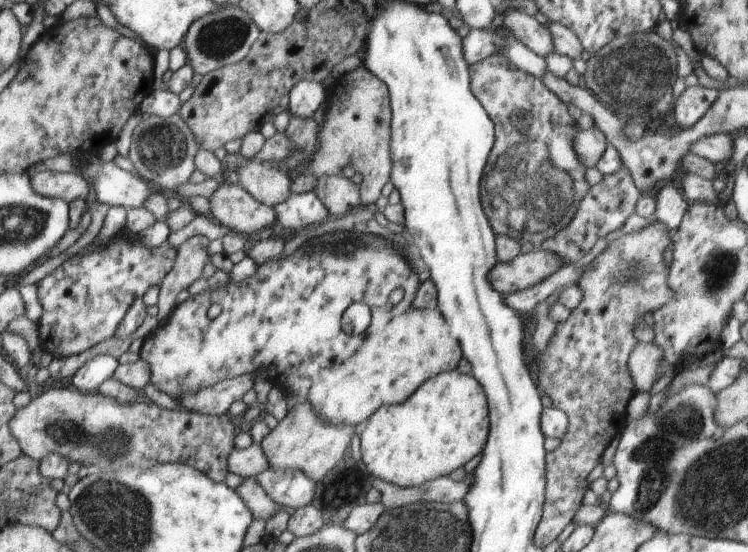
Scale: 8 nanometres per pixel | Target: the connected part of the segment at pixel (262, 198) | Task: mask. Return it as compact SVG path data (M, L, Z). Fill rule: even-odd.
M256 161L244 162L244 166L236 168L233 176L235 181L241 183L258 202L266 206L276 206L286 202L292 196L289 174L270 166L262 166Z

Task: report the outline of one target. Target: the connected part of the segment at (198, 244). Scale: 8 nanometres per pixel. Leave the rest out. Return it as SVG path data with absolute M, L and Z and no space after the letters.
M194 235L177 247L176 260L159 284L158 321L167 319L180 302L178 294L202 276L202 268L209 261L210 242L205 236Z

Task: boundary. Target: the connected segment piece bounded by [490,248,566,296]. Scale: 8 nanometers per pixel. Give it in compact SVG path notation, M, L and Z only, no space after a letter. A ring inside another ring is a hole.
M535 248L526 254L520 253L510 262L497 262L490 270L490 284L504 296L516 294L550 278L562 266L566 264L556 254Z

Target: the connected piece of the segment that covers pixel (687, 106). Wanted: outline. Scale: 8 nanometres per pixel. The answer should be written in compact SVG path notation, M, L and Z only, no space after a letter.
M693 83L677 97L674 103L675 121L682 129L694 126L718 98L717 89Z

